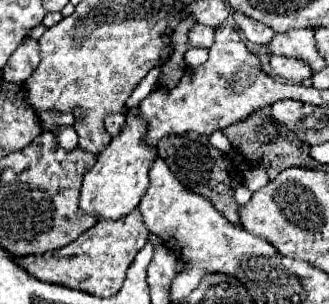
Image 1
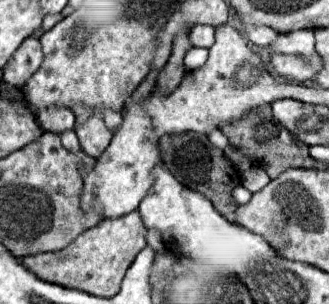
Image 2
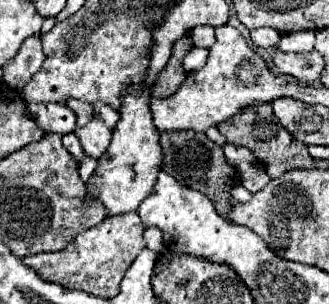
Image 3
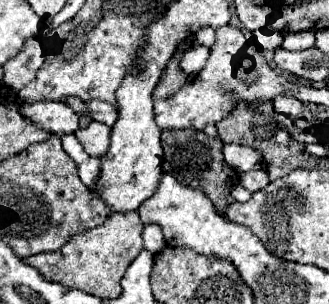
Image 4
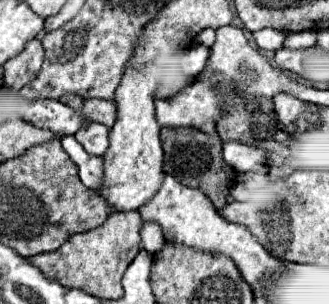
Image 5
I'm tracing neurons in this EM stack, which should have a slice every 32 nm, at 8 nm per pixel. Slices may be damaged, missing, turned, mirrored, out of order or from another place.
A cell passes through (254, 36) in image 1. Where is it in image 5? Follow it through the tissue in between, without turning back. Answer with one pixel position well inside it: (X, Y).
(268, 39)

